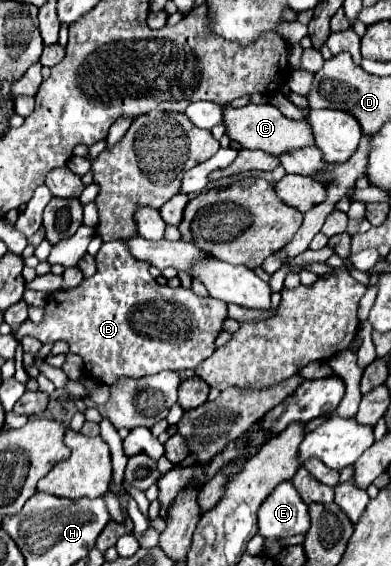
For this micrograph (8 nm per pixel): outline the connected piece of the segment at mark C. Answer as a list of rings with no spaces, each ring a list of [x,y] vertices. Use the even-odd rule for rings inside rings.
[[[248,103],[246,107],[224,107],[222,123],[226,127],[226,135],[240,143],[242,149],[260,149],[270,155],[280,155],[280,151],[292,151],[294,147],[312,147],[310,143],[310,125],[306,121],[286,119],[276,107],[262,103]]]

